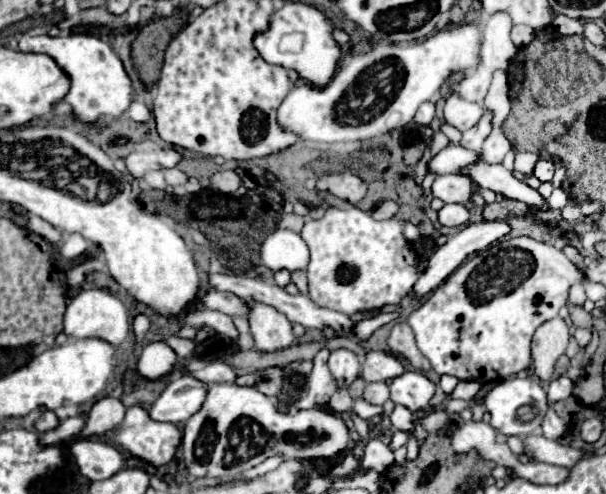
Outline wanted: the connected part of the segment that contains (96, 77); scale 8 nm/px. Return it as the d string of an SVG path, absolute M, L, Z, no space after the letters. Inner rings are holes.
M23 35L19 39L19 51L25 53L45 53L51 55L57 65L71 77L71 89L65 103L73 105L75 115L85 121L93 123L99 115L121 117L133 99L131 81L123 69L121 59L117 53L99 37L93 35L67 35L67 37L49 37L49 35Z

